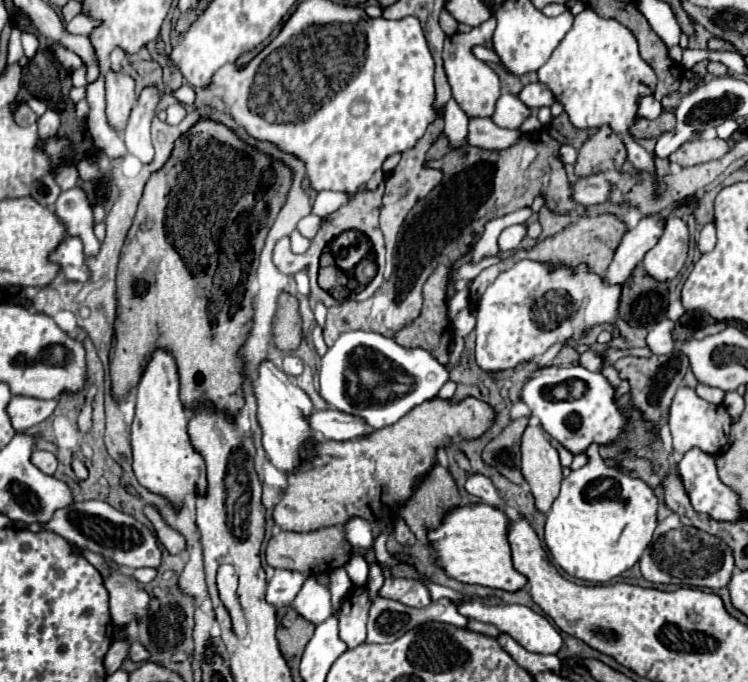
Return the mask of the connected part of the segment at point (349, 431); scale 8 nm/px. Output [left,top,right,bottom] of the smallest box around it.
[307,410,369,440]

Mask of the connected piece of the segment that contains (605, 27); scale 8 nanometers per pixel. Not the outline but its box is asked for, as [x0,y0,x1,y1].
[537,8,657,174]

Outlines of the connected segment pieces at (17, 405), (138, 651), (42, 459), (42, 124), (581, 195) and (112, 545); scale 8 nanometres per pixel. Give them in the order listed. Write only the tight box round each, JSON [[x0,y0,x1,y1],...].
[[9,396,57,430],[127,638,149,662],[31,450,57,476],[39,110,59,140],[571,172,611,206],[41,500,161,568]]

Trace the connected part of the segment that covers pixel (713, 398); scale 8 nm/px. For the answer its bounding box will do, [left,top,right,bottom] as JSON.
[695,384,725,404]

